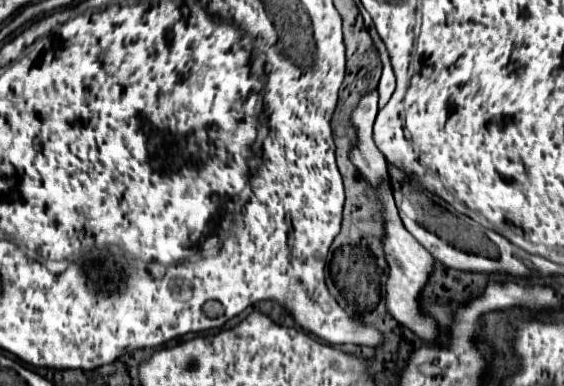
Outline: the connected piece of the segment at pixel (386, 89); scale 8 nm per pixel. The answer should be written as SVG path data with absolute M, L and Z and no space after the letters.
M383 62L383 76L379 82L379 98L381 98L379 104L385 104L391 98L393 90L395 90L395 76L393 76L391 62Z

